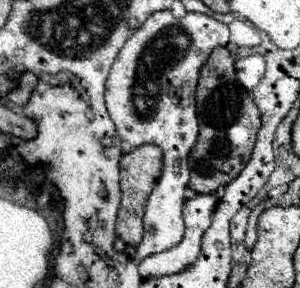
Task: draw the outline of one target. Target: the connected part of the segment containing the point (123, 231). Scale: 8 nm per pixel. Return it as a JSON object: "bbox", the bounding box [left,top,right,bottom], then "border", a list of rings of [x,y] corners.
{"bbox":[116,144,162,246],"border":[[[144,144],[134,148],[132,152],[124,154],[120,160],[120,188],[122,188],[122,204],[120,204],[120,212],[118,212],[118,220],[116,220],[116,234],[130,246],[138,246],[142,240],[142,216],[144,216],[144,206],[146,200],[154,188],[154,184],[158,182],[162,172],[162,154],[158,146],[152,144]]]}

